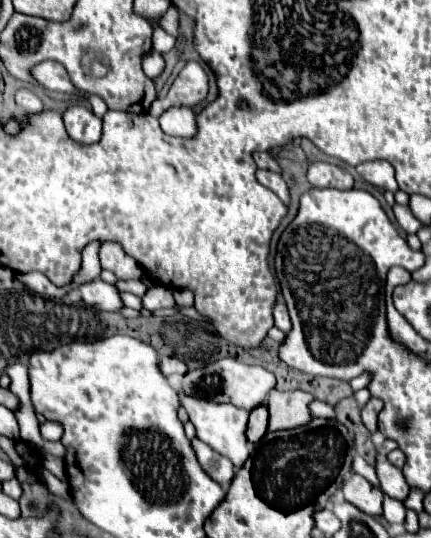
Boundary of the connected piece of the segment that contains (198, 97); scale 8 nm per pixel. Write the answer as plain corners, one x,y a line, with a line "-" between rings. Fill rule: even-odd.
188,62
174,84
168,90
168,96
162,100
154,100
150,106
150,114
160,118
168,108
192,108
200,104
208,94
208,78
198,62

